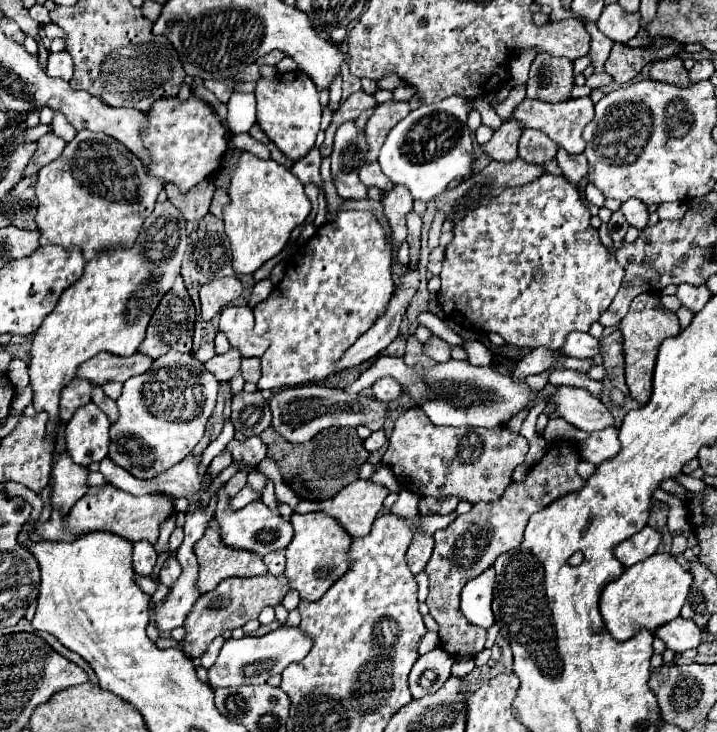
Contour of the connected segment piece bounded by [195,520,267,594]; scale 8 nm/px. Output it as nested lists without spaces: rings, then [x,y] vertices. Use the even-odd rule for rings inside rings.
[[[215,520],[209,522],[205,536],[195,544],[195,554],[199,560],[197,590],[201,590],[201,594],[211,592],[221,580],[231,576],[251,578],[267,574],[261,556],[247,550],[229,550],[229,546],[221,546],[219,526]]]

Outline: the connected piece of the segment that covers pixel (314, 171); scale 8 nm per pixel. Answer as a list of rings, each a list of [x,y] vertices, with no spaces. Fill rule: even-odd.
[[[313,148],[313,150],[309,150],[307,156],[303,156],[301,160],[297,160],[297,162],[293,164],[291,172],[293,172],[303,184],[313,182],[313,184],[321,186],[323,180],[321,180],[321,176],[319,176],[319,166],[321,166],[321,156],[319,156],[319,150]]]

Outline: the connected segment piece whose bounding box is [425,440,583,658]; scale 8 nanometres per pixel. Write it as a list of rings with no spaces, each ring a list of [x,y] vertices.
[[[559,440],[549,444],[549,452],[543,456],[539,464],[535,464],[527,478],[521,482],[511,482],[501,498],[493,502],[481,502],[471,508],[471,512],[457,516],[445,530],[437,530],[433,534],[435,548],[425,566],[429,576],[429,596],[427,606],[433,620],[439,624],[439,638],[443,650],[453,654],[455,658],[477,656],[485,648],[487,632],[469,624],[459,610],[459,592],[461,588],[479,576],[483,570],[493,566],[495,558],[507,550],[513,550],[521,544],[525,524],[531,514],[545,508],[553,500],[563,494],[575,492],[583,486],[583,478],[579,478],[575,466],[579,462],[577,450],[571,442]]]

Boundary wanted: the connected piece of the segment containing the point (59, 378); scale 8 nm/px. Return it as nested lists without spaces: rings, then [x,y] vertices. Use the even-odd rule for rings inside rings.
[[[169,200],[157,202],[141,228],[137,244],[131,248],[117,246],[103,250],[85,264],[81,278],[59,296],[57,306],[43,320],[33,338],[29,362],[33,406],[35,410],[45,410],[49,414],[49,434],[57,434],[59,392],[65,382],[75,378],[75,370],[81,362],[99,352],[119,356],[137,352],[153,310],[179,276],[185,250],[187,234],[183,214]]]

